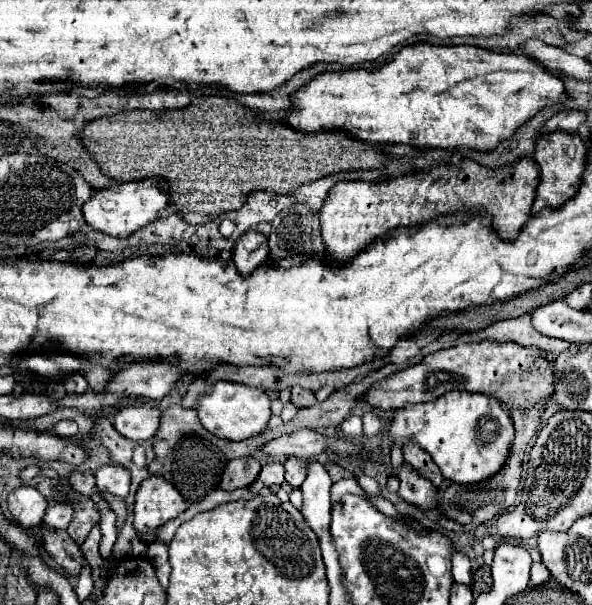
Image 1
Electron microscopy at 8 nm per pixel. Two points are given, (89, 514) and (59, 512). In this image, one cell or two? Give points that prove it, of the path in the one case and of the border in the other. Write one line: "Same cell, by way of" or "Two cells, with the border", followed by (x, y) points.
Two cells, with the border (61, 501), (66, 502), (66, 504), (70, 504), (70, 506), (72, 507), (72, 519), (66, 530)

